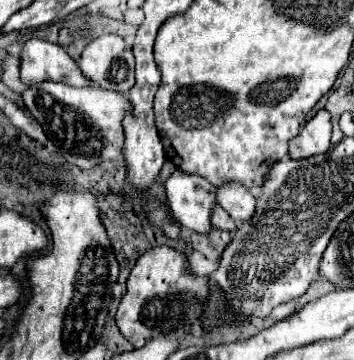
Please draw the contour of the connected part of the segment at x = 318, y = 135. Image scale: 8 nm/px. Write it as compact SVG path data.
M320 109L304 127L302 131L290 139L290 157L292 159L306 159L318 153L326 153L330 149L332 137L332 123L330 113Z

